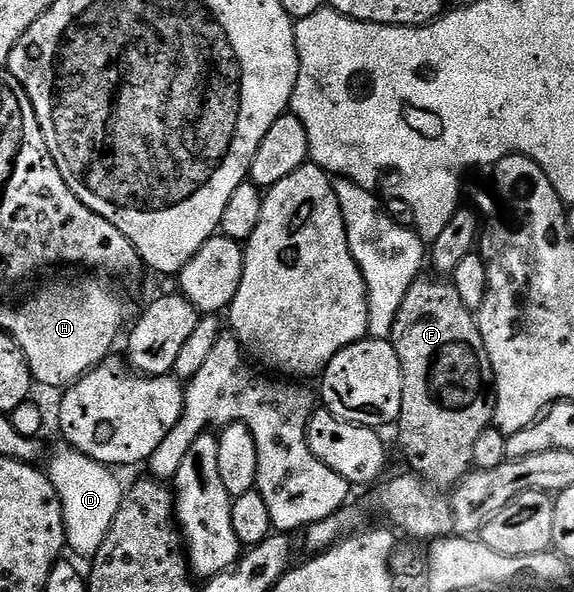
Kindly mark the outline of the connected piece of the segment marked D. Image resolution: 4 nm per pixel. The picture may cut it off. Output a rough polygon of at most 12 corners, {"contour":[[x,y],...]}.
{"contour":[[70,447],[45,472],[66,548],[101,547],[125,489],[108,466]]}

